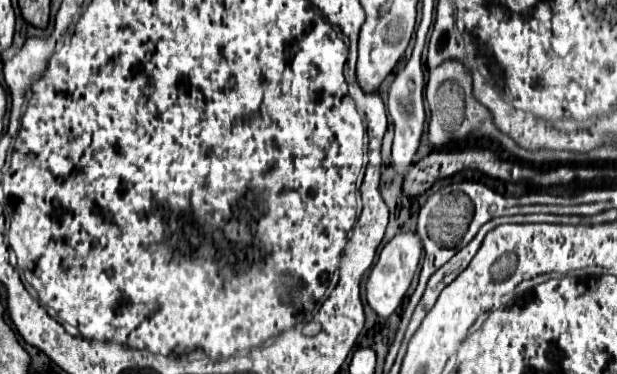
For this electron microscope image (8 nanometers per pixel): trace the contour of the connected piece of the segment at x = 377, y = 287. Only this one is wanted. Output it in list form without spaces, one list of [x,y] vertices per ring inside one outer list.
[[[400,230],[380,252],[378,264],[372,268],[368,282],[366,282],[366,300],[370,308],[380,314],[382,318],[388,318],[400,304],[402,298],[414,278],[414,272],[418,268],[418,260],[422,254],[422,240],[416,232],[410,230]]]

